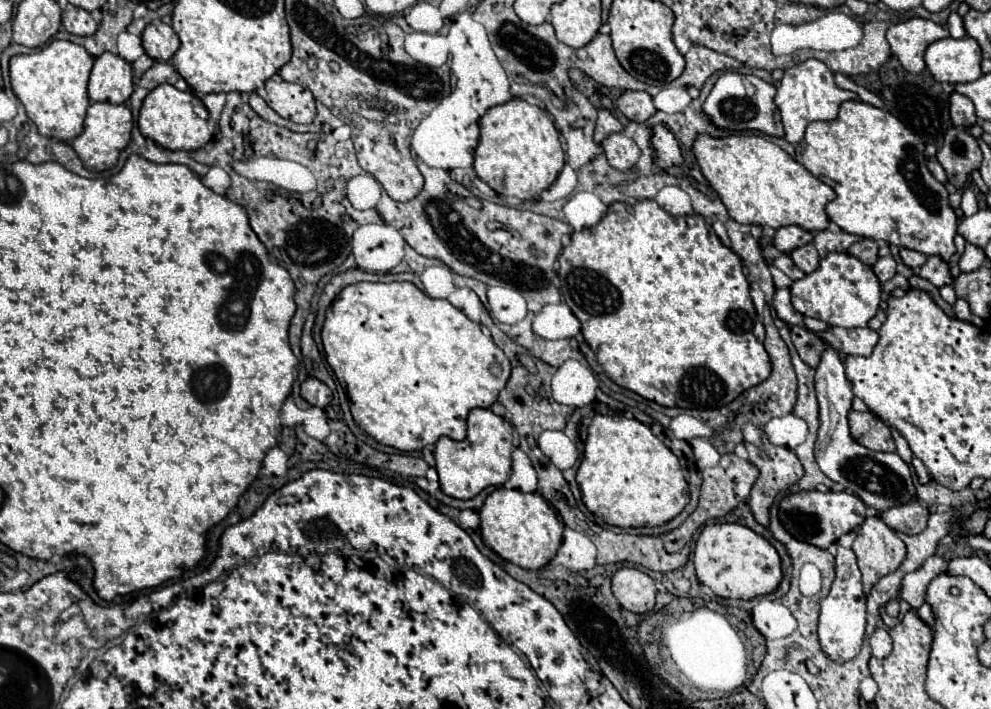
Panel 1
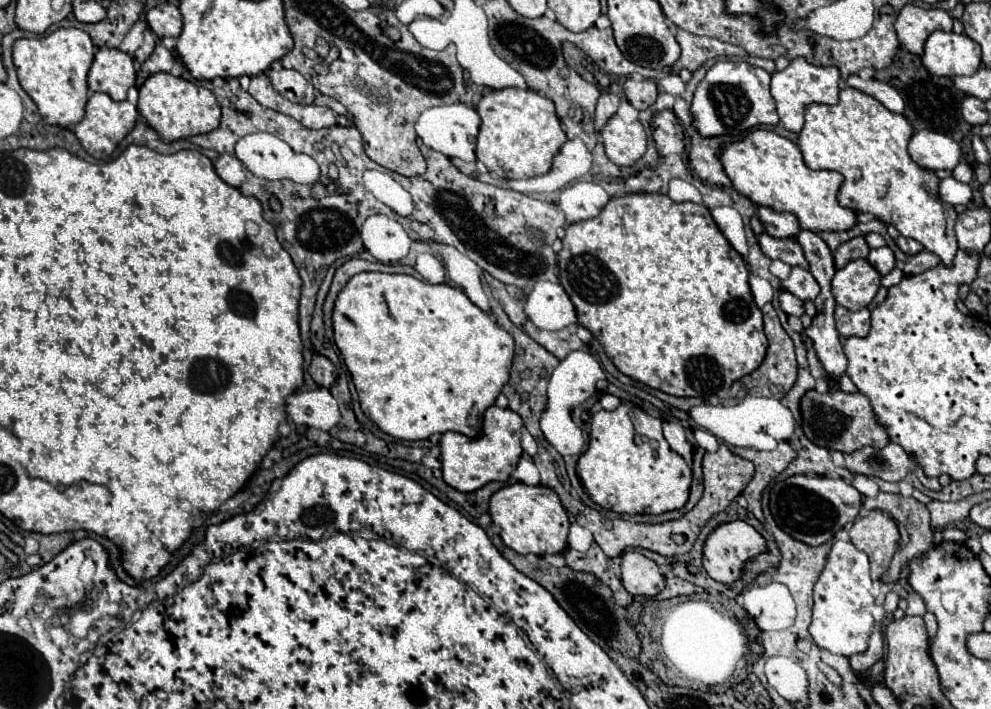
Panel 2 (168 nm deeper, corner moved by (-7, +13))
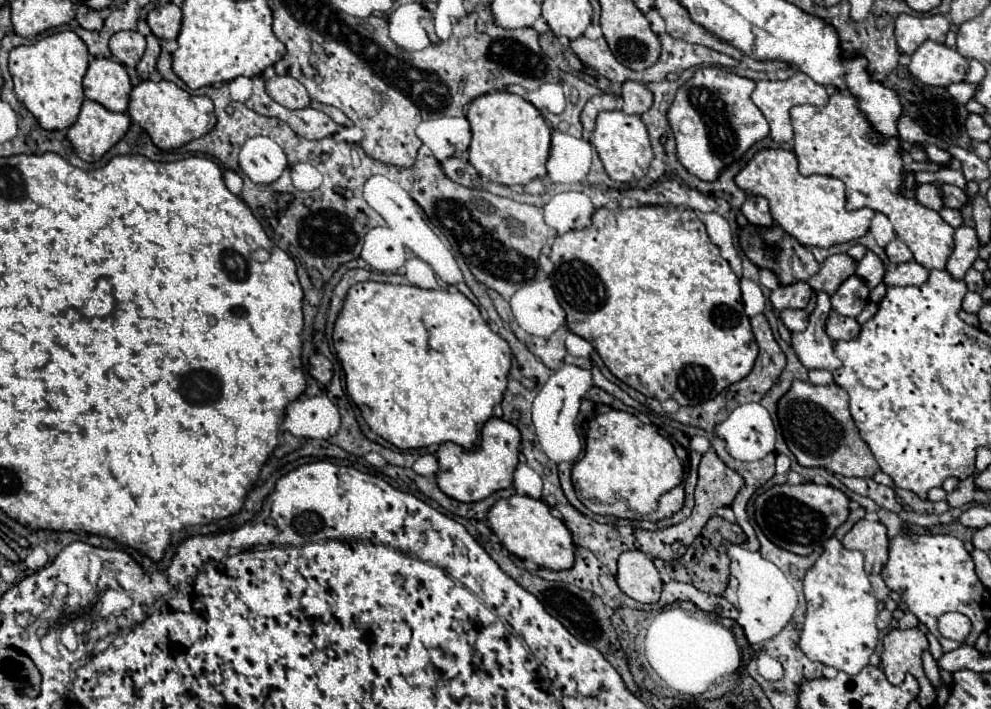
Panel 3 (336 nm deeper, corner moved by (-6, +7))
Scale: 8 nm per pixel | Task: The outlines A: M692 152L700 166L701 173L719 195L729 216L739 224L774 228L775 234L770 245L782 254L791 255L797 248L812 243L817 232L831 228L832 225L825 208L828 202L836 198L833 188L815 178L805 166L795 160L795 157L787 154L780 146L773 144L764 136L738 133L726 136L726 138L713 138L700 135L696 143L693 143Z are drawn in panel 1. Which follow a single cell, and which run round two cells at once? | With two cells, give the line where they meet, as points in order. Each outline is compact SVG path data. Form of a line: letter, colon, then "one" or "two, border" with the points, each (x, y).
A: two, border (775, 231), (783, 225), (794, 224), (810, 231), (813, 235)

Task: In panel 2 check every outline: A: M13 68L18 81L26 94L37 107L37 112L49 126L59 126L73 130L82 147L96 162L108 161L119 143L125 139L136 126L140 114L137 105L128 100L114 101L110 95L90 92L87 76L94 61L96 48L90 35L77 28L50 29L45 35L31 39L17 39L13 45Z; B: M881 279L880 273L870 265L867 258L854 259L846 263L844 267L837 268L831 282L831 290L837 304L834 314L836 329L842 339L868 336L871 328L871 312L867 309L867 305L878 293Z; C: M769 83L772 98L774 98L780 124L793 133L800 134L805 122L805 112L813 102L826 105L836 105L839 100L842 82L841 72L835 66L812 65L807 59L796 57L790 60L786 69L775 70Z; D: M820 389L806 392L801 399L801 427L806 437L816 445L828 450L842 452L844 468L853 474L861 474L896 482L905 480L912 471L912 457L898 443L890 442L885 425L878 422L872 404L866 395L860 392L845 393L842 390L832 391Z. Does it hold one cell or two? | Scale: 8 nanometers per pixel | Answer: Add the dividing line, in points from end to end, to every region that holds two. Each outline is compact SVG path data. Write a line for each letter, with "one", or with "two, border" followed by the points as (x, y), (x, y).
A: two, border (90, 92), (84, 107), (83, 116), (71, 128)
B: two, border (837, 305), (840, 304), (853, 311), (866, 308)
C: one
D: two, border (890, 442), (881, 448), (863, 445), (843, 453)

